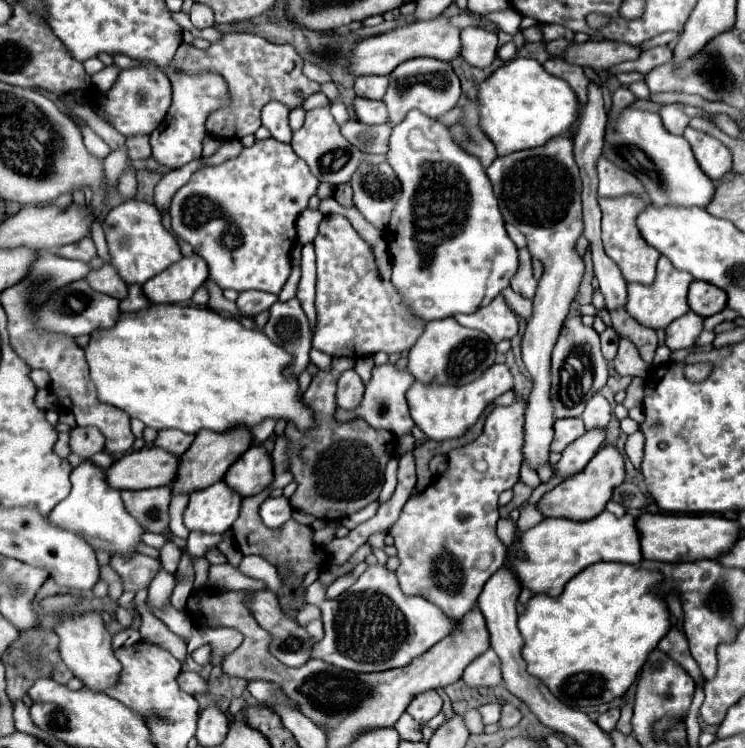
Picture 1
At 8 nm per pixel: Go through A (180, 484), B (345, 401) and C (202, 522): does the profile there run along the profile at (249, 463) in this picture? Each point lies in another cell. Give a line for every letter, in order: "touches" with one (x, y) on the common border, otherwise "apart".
A: touches (235, 461)
B: apart
C: touches (232, 489)

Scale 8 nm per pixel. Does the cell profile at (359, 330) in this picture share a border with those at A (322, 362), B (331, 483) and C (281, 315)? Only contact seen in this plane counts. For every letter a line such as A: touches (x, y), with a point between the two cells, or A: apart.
A: touches (322, 351)
B: touches (344, 355)
C: touches (312, 338)

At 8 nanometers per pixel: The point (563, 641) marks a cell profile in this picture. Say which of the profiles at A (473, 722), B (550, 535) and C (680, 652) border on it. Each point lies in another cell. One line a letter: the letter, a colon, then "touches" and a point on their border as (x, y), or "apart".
A: apart
B: touches (583, 570)
C: touches (663, 636)

